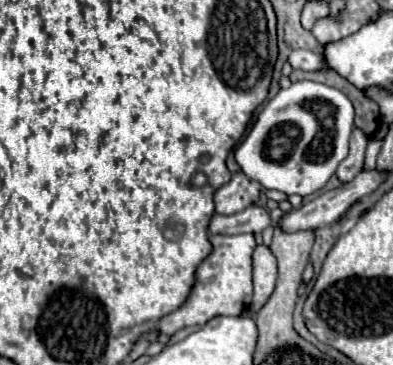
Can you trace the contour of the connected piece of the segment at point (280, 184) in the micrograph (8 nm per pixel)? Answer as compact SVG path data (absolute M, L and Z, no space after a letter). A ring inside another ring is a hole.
M311 80L293 82L289 88L279 90L259 112L253 128L235 148L235 160L251 180L257 180L267 190L279 190L287 196L311 196L329 182L339 162L347 156L353 116L353 104L343 92ZM271 138L273 144L295 144L285 160L267 160L265 144L269 144Z

